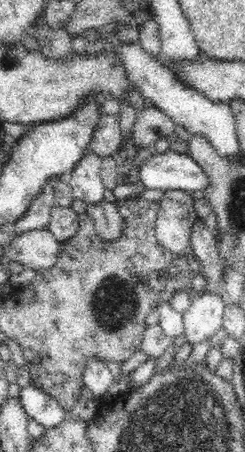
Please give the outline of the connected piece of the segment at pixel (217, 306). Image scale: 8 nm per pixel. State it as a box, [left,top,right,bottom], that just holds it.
[182,290,226,346]

